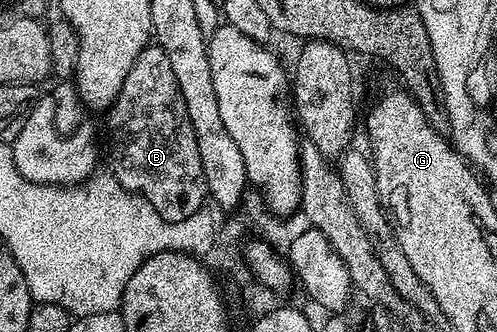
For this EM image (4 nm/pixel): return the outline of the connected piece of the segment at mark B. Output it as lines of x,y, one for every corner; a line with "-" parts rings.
149,43
140,52
134,67
130,67
130,75
126,75
126,83
122,83
114,103
106,110
106,117
108,141
112,144
108,149
112,156
110,169
128,193
137,193
146,199
146,203
167,221
181,221
205,208
209,200
208,184
202,171
202,159
198,156
198,139
194,139
194,127
190,127
190,115
186,115
186,102
182,100
182,91
178,91
178,79
174,79
170,59
166,59
162,47

